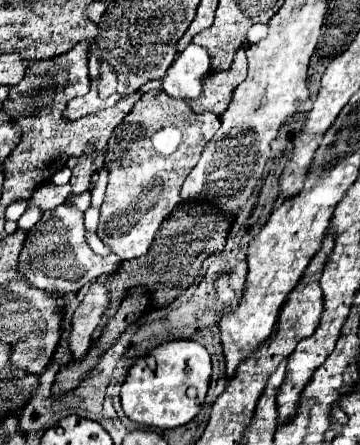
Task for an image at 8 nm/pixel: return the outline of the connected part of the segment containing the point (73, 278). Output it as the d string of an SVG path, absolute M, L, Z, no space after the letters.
M58 206L46 210L34 228L28 230L26 242L20 252L18 272L22 278L44 292L54 292L56 296L66 296L78 292L84 284L92 282L98 274L112 274L120 266L120 256L108 254L106 258L94 254L86 242L84 216L74 206Z

